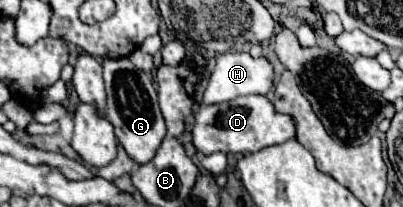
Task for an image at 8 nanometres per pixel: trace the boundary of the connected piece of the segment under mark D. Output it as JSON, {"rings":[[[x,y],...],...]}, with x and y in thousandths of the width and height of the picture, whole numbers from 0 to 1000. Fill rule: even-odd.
{"rings":[[[608,459],[563,498],[494,517],[479,604],[479,691],[494,739],[628,739],[653,710],[702,691],[732,662],[732,585],[707,546],[687,546],[658,459]]]}

